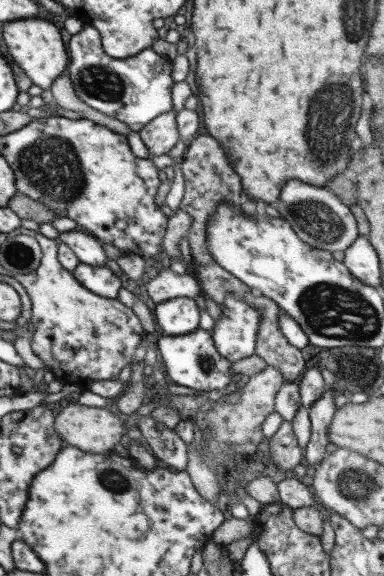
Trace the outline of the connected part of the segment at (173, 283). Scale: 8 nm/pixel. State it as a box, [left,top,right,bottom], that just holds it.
[144,268,199,303]

